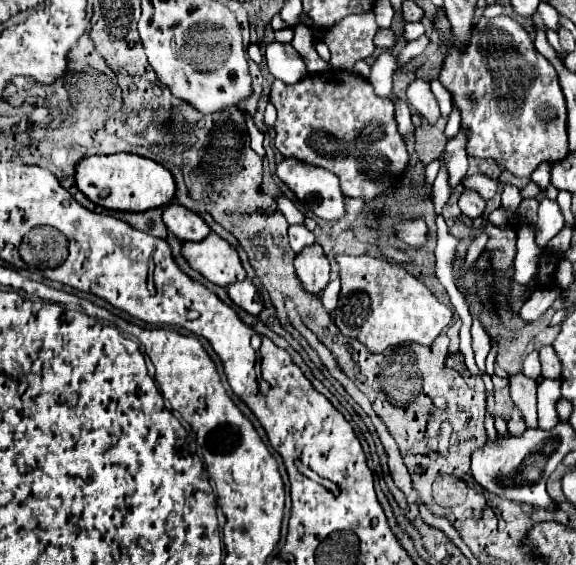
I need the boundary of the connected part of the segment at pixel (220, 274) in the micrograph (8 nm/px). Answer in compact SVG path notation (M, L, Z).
M210 233L196 243L184 241L182 255L194 271L214 285L226 287L228 283L246 279L246 271L240 265L236 249L216 233Z

